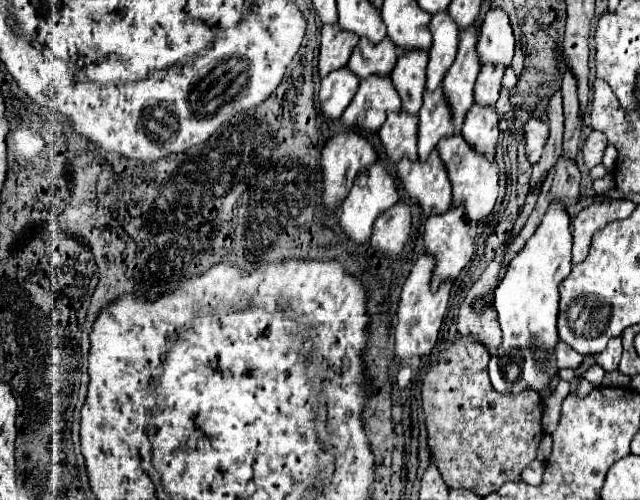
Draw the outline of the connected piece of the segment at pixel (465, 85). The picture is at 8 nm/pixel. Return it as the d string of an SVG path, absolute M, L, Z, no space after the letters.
M475 25L459 33L457 59L449 67L443 79L445 95L449 99L451 113L453 113L455 133L461 133L461 123L465 119L465 113L473 105L473 87L481 69L479 55L477 55L477 41L479 41L479 31L475 29Z

